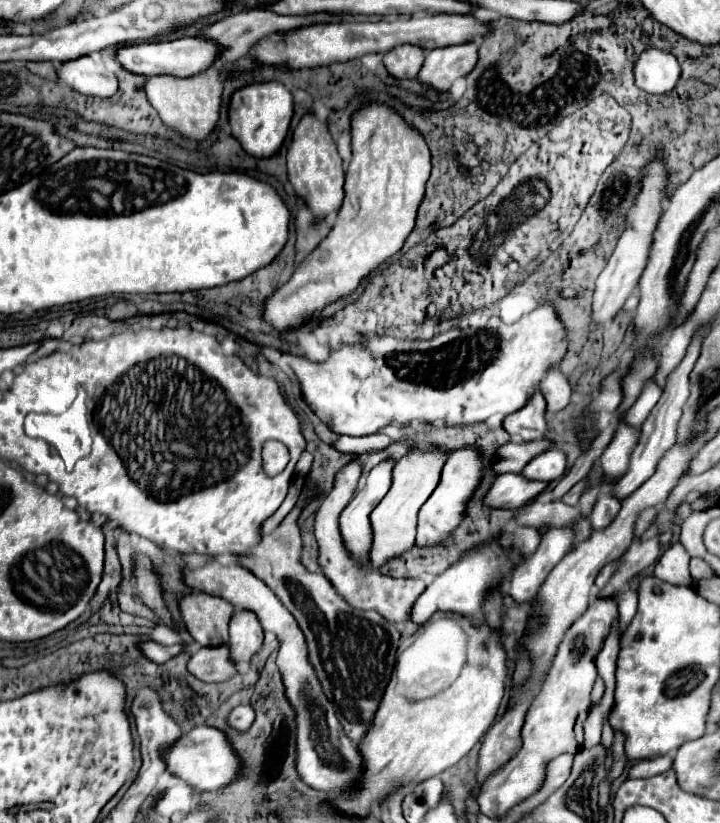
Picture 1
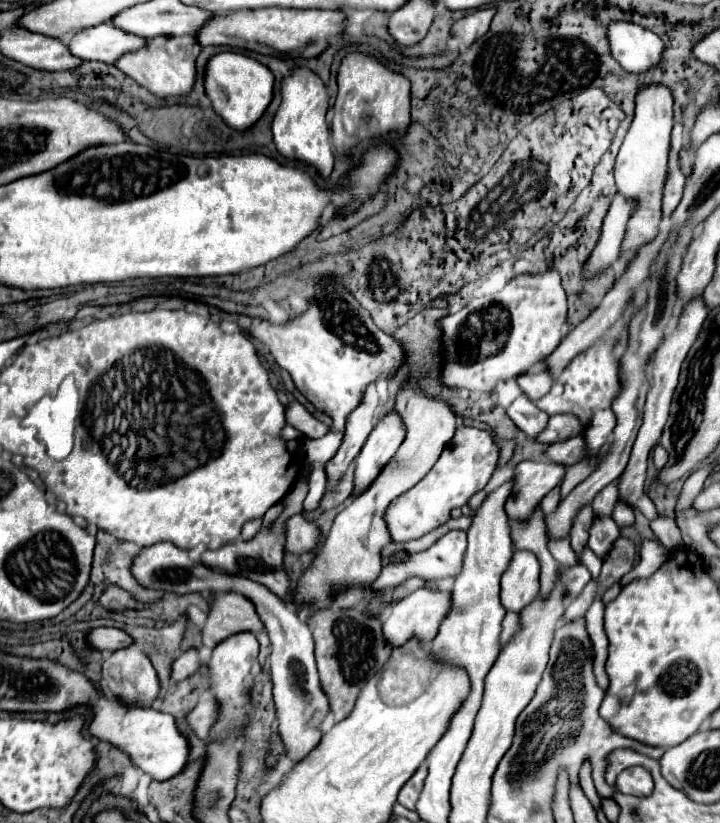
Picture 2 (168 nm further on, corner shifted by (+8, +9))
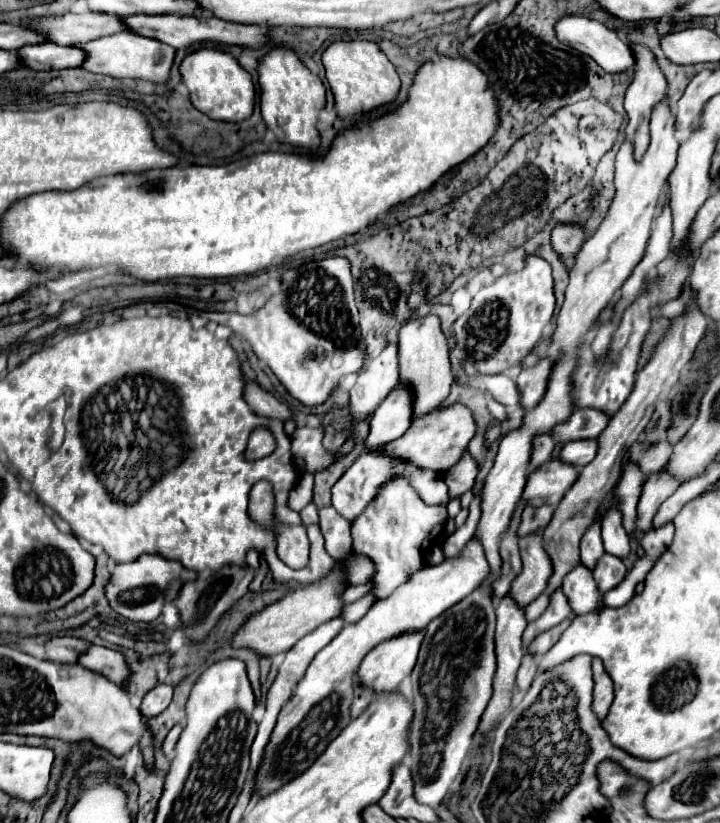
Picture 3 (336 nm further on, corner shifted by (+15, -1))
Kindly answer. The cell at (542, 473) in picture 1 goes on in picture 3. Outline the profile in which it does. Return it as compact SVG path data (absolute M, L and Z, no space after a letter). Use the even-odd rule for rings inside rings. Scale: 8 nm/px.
M572 440L572 442L566 442L562 452L560 452L560 460L564 462L570 462L578 468L584 468L588 462L594 460L596 456L596 450L598 450L598 442L596 440Z

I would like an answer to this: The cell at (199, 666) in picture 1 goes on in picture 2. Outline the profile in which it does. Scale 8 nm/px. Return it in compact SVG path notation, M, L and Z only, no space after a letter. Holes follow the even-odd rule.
M189 648L175 658L175 662L171 666L171 678L175 682L181 682L187 676L195 674L201 666L205 666L205 662L199 658L199 648Z

